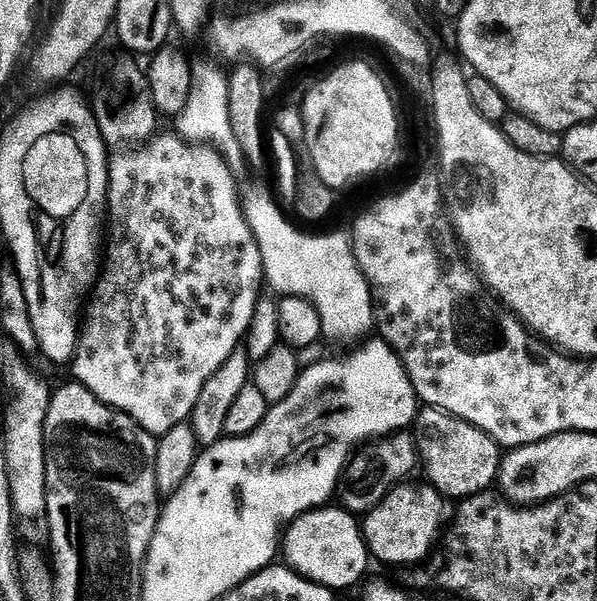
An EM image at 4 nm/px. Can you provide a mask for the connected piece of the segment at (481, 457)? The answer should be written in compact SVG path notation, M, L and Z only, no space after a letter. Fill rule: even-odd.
M424 407L419 410L422 419L415 419L414 431L428 431L432 437L434 451L438 451L438 467L426 474L433 489L444 494L445 498L467 499L477 495L484 495L493 487L500 473L502 460L501 446L489 433L484 433L468 421L459 417L450 417L439 409Z

